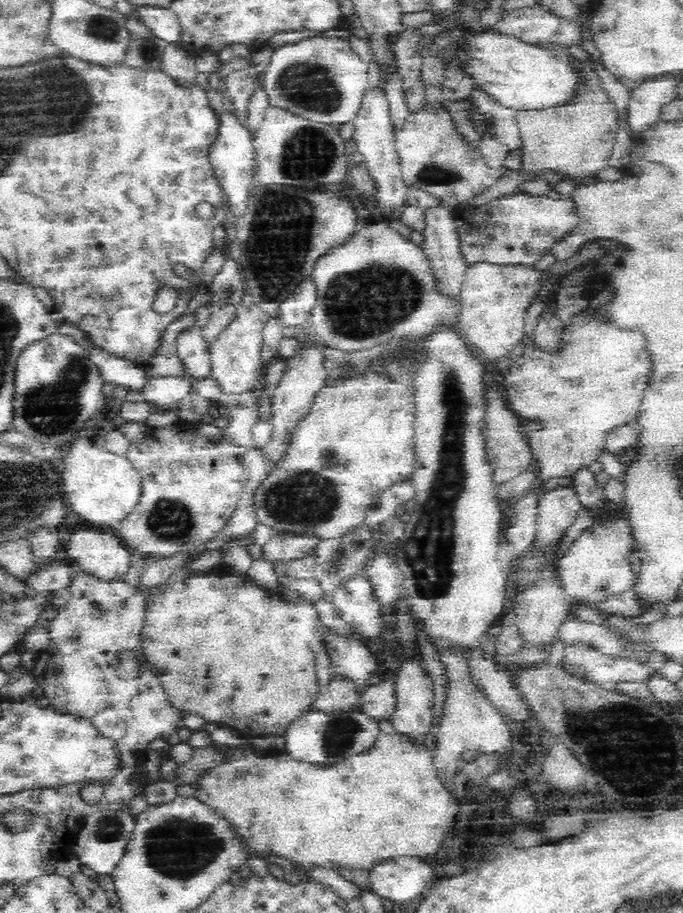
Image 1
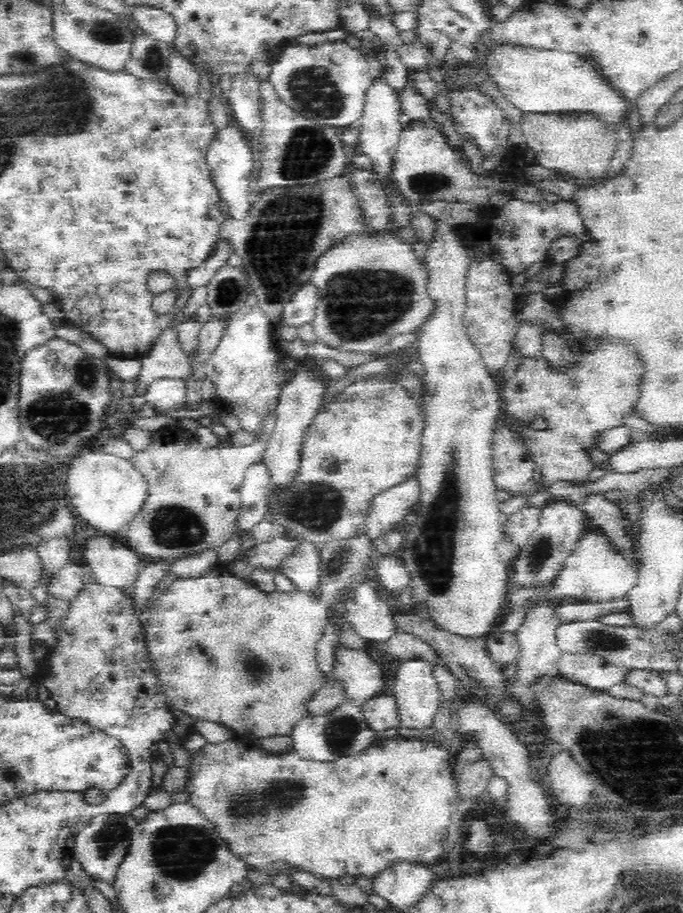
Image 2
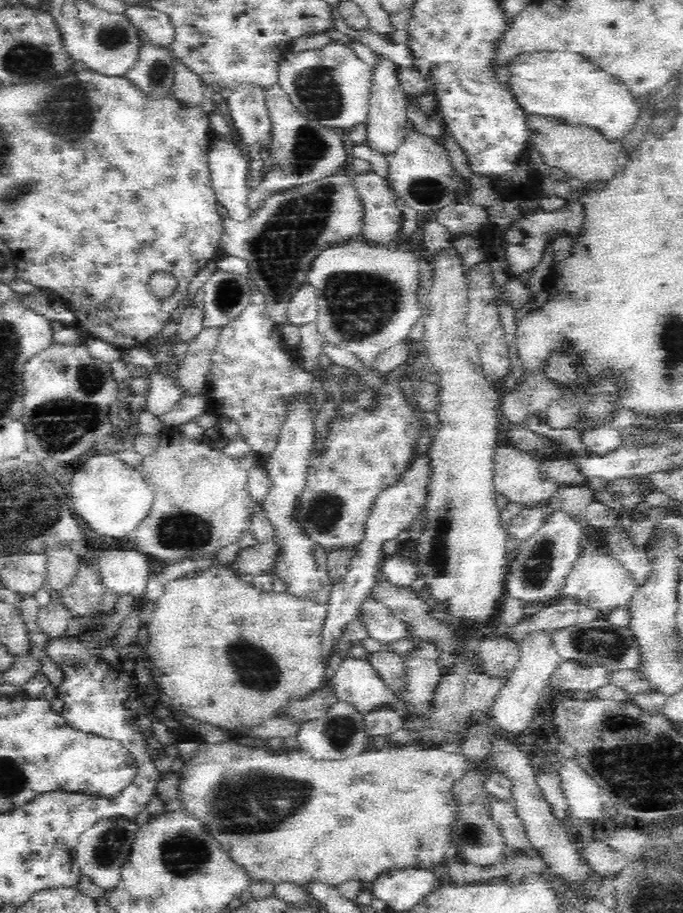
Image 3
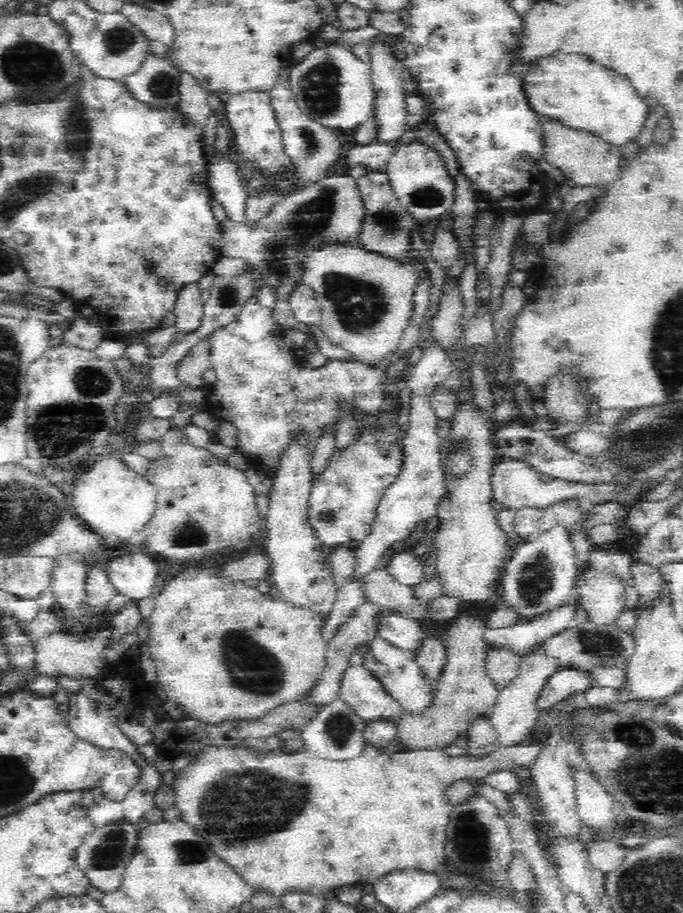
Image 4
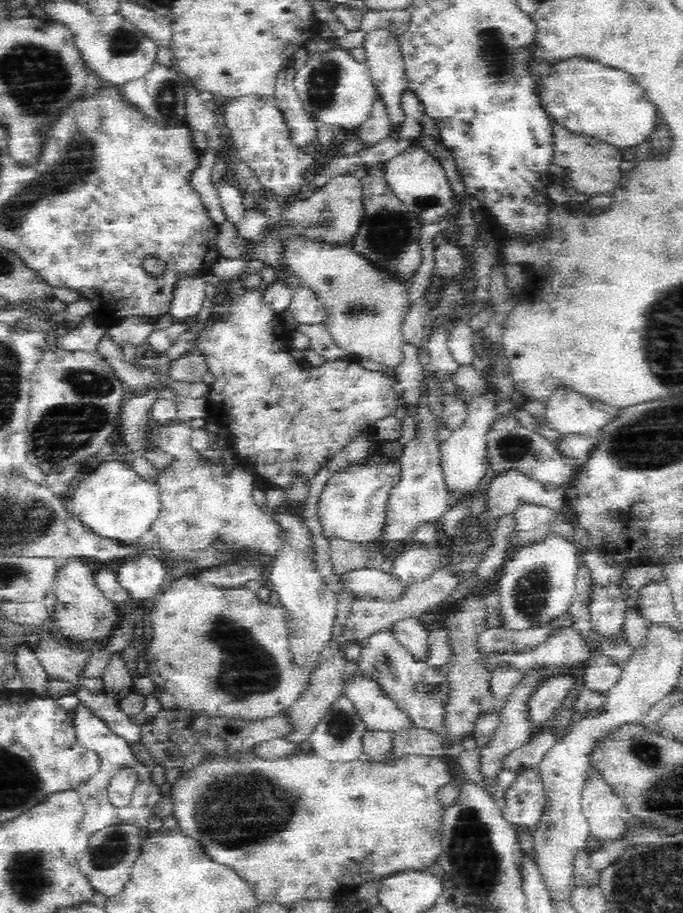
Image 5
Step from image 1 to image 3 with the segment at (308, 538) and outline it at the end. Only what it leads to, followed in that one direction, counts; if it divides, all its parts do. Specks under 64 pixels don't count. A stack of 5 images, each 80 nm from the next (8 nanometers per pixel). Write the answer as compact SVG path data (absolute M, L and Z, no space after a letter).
M271 540L262 542L262 544L257 543L241 549L236 560L228 566L235 574L248 573L254 576L271 572L275 568L280 552L282 552L280 541Z

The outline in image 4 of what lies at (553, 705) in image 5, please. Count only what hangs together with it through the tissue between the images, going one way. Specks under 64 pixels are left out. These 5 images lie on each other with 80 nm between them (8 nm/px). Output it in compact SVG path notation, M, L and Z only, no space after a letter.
M570 666L562 667L550 676L546 686L542 688L542 694L538 698L538 710L546 710L570 695L585 692L594 687L593 674L590 671L579 670Z

